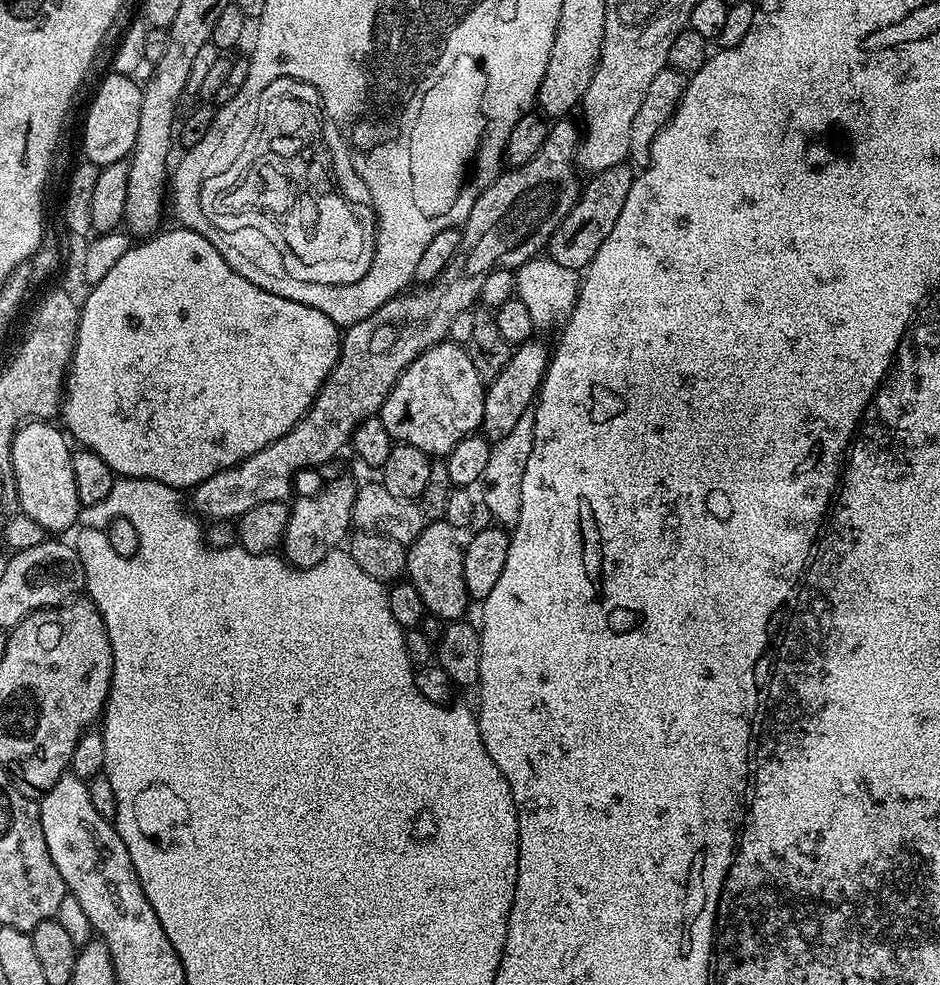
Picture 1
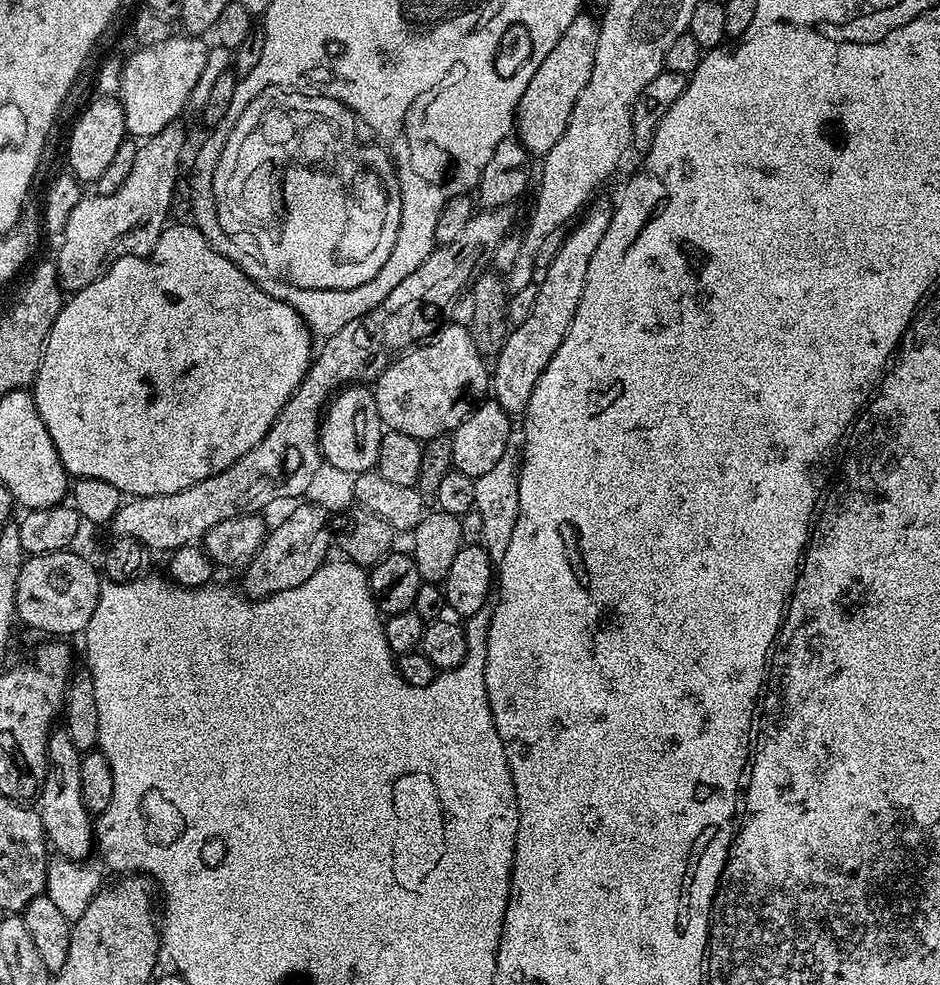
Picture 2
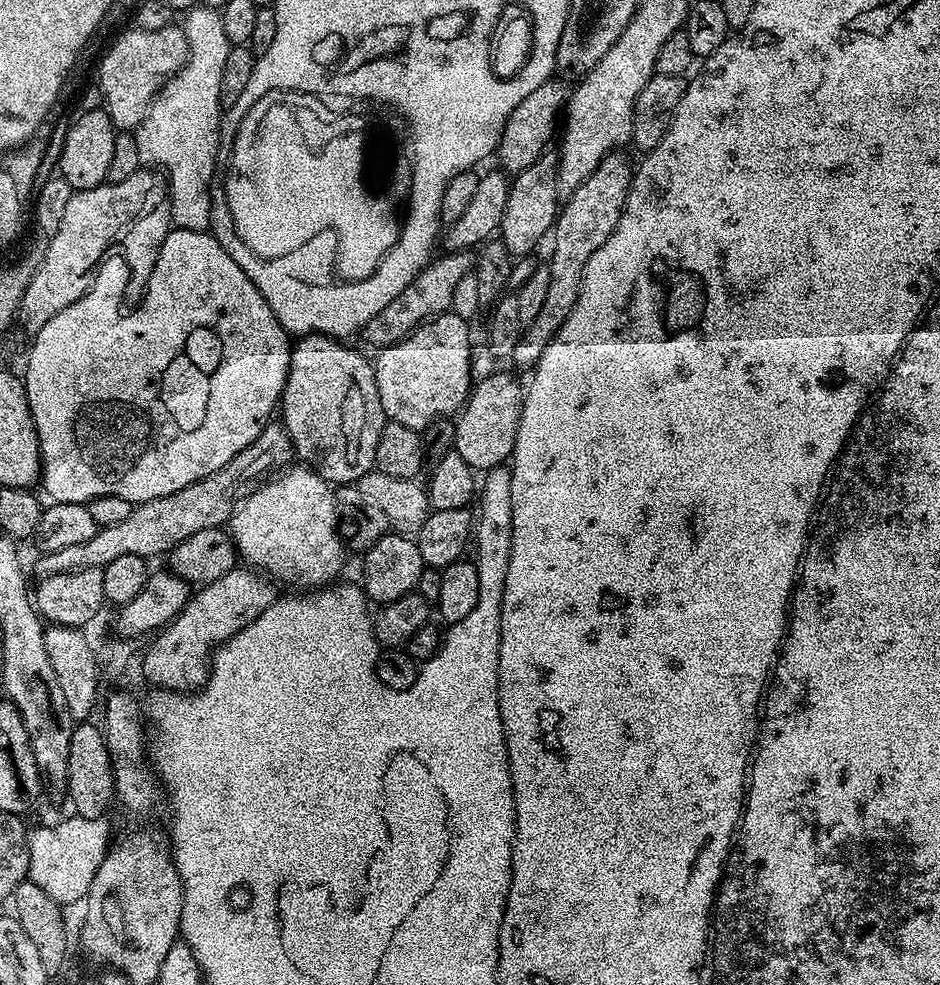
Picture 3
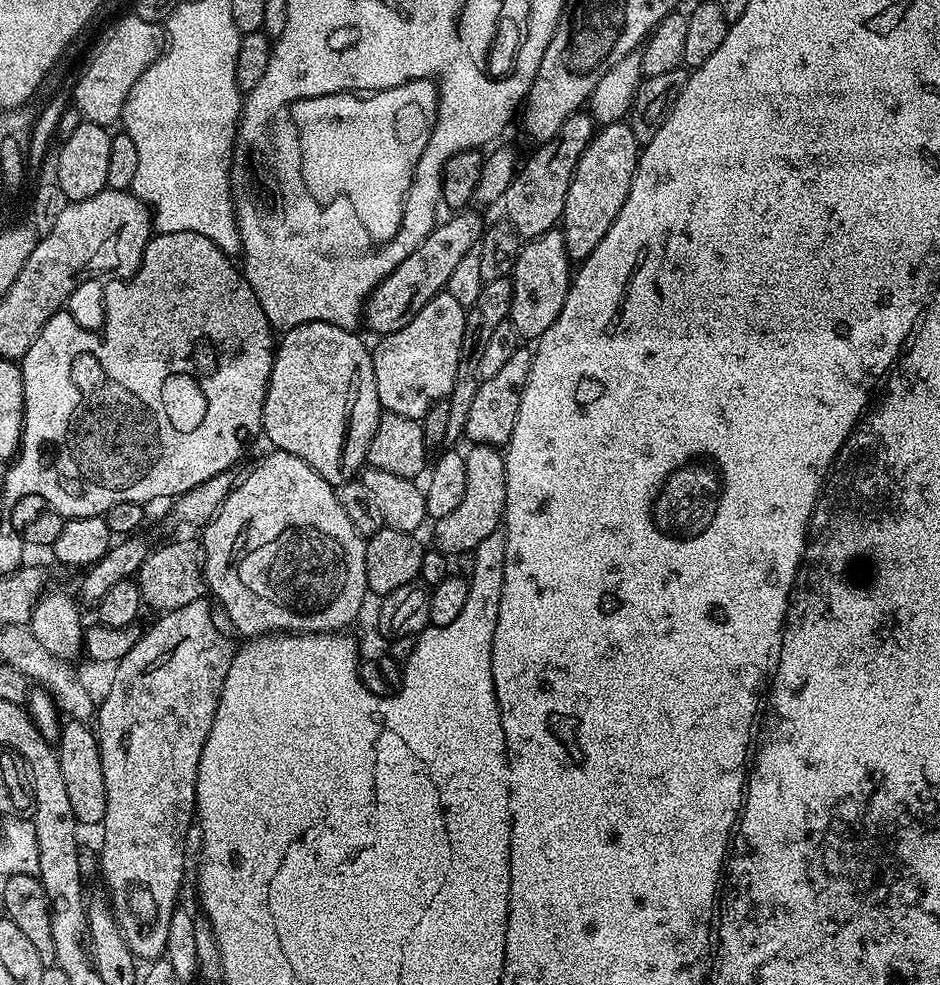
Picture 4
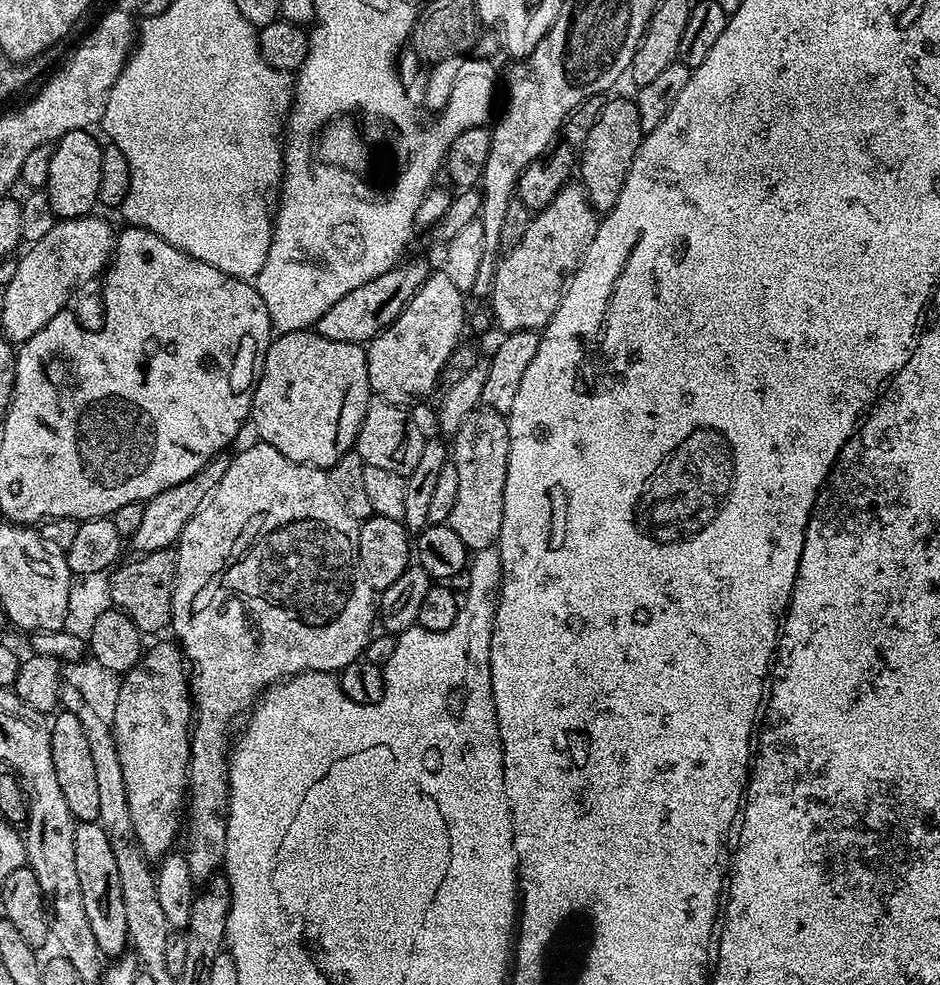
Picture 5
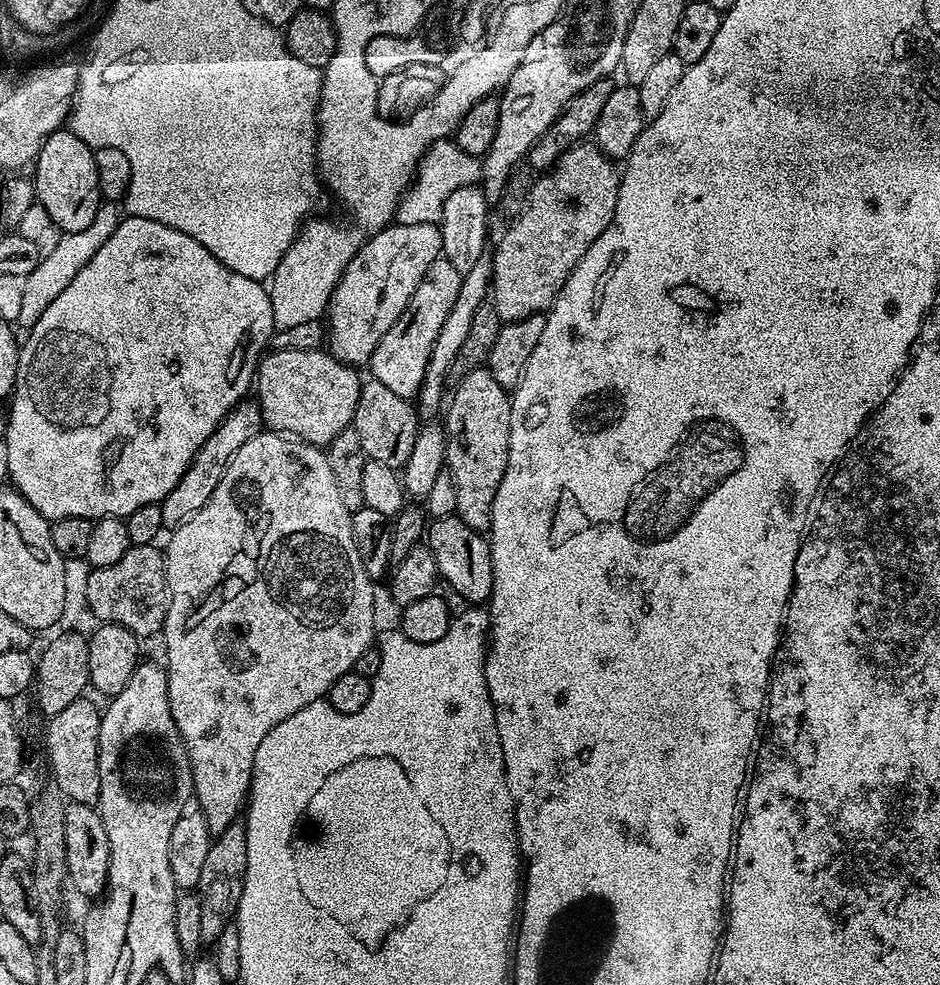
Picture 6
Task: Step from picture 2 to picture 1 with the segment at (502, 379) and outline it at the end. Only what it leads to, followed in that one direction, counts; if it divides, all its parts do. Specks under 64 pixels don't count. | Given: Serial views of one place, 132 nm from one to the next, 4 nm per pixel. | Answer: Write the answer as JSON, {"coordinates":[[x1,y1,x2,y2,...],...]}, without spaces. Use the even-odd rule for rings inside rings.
{"coordinates":[[533,338,519,345,513,351,510,362,493,380,487,381,484,389,484,413,482,414,482,432,489,440,495,442,508,437,514,431,514,426,522,419,537,399,540,385,544,382,544,374,548,371,550,348,539,344,539,339]]}

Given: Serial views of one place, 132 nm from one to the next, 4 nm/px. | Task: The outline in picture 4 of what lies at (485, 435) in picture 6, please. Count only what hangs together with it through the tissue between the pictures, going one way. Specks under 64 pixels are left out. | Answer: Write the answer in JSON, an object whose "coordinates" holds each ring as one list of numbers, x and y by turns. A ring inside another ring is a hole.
{"coordinates":[[472,444,469,449,463,453,466,466,466,494,453,513,446,514,432,524,432,536,436,539,435,547,449,558,455,558,459,552,475,553,478,542,482,542,486,534,501,527,506,506,504,452,490,444]]}

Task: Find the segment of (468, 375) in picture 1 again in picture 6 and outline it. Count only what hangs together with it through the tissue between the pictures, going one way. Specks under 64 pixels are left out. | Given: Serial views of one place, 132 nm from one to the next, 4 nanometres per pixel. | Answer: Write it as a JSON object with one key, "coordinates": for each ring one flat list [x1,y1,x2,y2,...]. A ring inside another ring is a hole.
{"coordinates":[[446,259,435,260,430,270,422,274,422,282,418,282,418,290,414,290,414,298,410,298,406,310,402,310,398,322,382,334,370,361,371,379,382,382,382,386,407,400,419,397,426,378,426,362,430,362,430,350,434,350,438,333,458,298,458,286,462,286,462,273,454,270]]}

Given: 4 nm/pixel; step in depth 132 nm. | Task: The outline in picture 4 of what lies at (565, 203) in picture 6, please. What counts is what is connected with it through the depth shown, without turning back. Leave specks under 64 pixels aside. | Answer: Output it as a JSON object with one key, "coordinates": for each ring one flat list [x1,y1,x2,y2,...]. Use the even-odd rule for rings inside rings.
{"coordinates":[[553,230,531,237,521,247,510,279,513,288,510,321,524,336,543,336,544,331,558,318,574,279,574,264,569,257,563,231]]}

